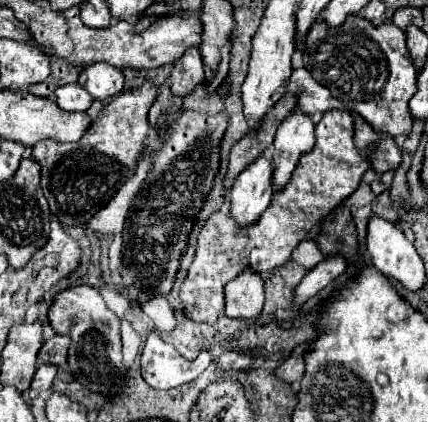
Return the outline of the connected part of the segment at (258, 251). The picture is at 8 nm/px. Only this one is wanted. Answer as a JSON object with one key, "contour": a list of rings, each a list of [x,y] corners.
{"contour":[[[327,111],[315,127],[315,139],[315,147],[299,159],[293,179],[283,191],[273,195],[271,205],[257,223],[247,229],[239,229],[229,217],[227,209],[211,215],[199,233],[197,253],[181,287],[181,301],[185,305],[187,317],[197,323],[213,325],[217,315],[225,309],[223,287],[235,279],[235,275],[239,275],[245,267],[253,267],[257,273],[265,273],[287,263],[291,251],[309,235],[309,231],[357,189],[369,165],[353,145],[351,113]]]}

